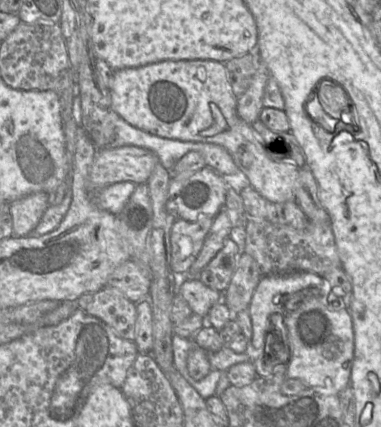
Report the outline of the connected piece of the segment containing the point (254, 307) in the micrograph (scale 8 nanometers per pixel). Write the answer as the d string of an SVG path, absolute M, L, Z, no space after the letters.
M313 272L262 276L249 305L249 315L253 331L250 341L250 354L264 353L266 338L269 333L270 317L276 313L283 317L287 329L289 361L285 368L286 378L299 379L309 388L333 391L336 393L339 393L350 385L350 375L354 358L352 317L324 277Z

